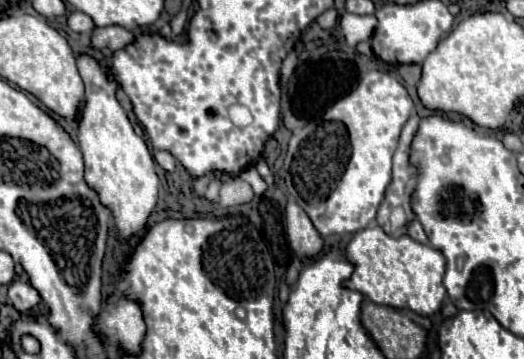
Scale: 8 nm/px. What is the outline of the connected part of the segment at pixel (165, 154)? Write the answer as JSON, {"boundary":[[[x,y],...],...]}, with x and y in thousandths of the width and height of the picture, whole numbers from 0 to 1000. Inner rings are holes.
{"boundary":[[[294,418],[290,429],[294,429],[294,446],[302,451],[302,462],[305,462],[309,474],[317,474],[317,479],[328,479],[328,474],[332,474],[336,440],[332,440],[321,418]]]}

